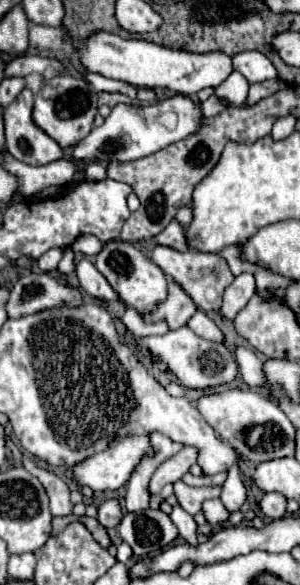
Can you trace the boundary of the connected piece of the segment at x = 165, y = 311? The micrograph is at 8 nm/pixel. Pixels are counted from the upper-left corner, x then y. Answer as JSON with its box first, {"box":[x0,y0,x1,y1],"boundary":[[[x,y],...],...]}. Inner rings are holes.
{"box":[143,280,197,330],"boundary":[[[169,280],[167,300],[163,300],[163,304],[159,304],[159,308],[151,312],[151,316],[143,316],[143,320],[147,324],[163,320],[169,324],[169,330],[177,330],[185,326],[195,312],[197,312],[197,306],[193,304],[193,300],[183,292],[183,288],[177,282]]]}

